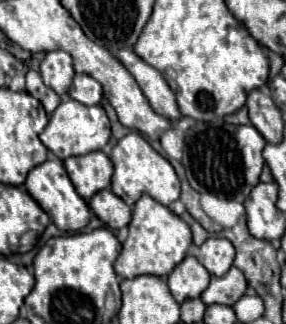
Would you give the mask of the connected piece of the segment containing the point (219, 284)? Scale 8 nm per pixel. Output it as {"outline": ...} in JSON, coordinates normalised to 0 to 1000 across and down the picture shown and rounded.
{"outline":[[[811,824],[790,849],[741,855],[734,880],[699,910],[699,923],[720,941],[741,941],[741,935],[818,941],[860,904],[860,886],[867,886],[867,873],[860,873],[853,843],[839,830],[825,830],[825,824]]]}

